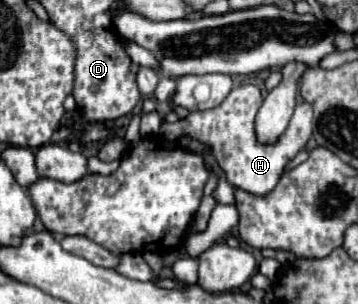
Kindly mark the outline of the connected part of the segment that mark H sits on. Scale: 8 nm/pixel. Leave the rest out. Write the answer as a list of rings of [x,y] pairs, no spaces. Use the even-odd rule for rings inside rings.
[[[239,85],[239,87],[233,87],[231,93],[225,97],[225,101],[215,109],[193,111],[177,123],[163,123],[161,135],[169,141],[175,141],[181,133],[187,133],[193,139],[209,143],[213,147],[213,157],[217,159],[217,165],[227,175],[227,181],[235,189],[243,189],[251,195],[261,197],[275,189],[275,185],[279,183],[279,179],[287,169],[287,163],[307,145],[313,131],[313,109],[309,103],[301,103],[297,105],[283,137],[275,145],[259,145],[253,133],[253,119],[261,103],[263,103],[263,95],[259,87]]]

